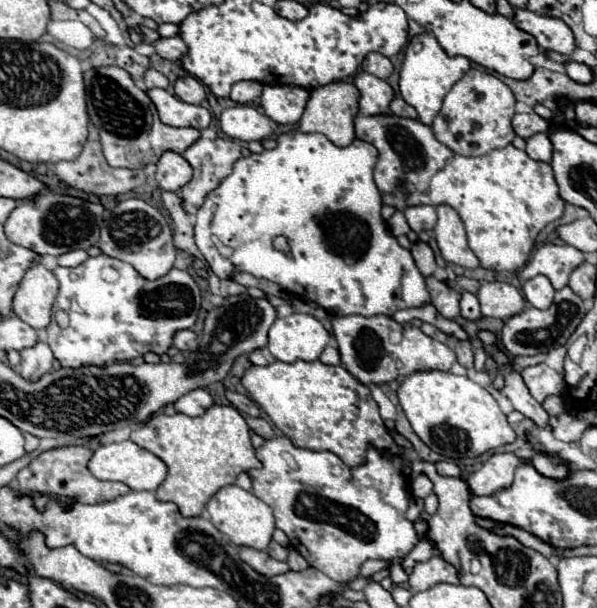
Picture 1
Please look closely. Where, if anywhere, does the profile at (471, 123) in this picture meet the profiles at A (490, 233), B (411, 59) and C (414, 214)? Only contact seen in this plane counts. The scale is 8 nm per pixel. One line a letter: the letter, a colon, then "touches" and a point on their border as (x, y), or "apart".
A: touches (463, 154)
B: touches (448, 91)
C: apart

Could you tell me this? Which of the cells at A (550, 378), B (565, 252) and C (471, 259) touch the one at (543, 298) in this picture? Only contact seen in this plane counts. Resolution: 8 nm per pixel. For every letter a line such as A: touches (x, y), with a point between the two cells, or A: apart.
A: apart
B: touches (544, 276)
C: apart

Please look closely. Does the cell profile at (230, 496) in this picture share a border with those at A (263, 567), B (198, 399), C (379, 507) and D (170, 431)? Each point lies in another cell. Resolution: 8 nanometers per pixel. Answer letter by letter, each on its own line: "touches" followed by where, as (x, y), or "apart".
A: touches (252, 548)
B: apart
C: touches (268, 506)
D: touches (216, 492)

